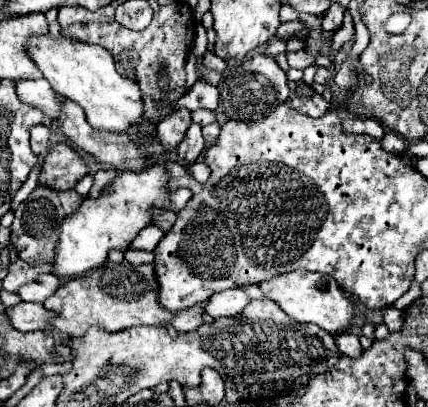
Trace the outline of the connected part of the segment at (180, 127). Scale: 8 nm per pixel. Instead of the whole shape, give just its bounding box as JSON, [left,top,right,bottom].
[157,109,191,151]

